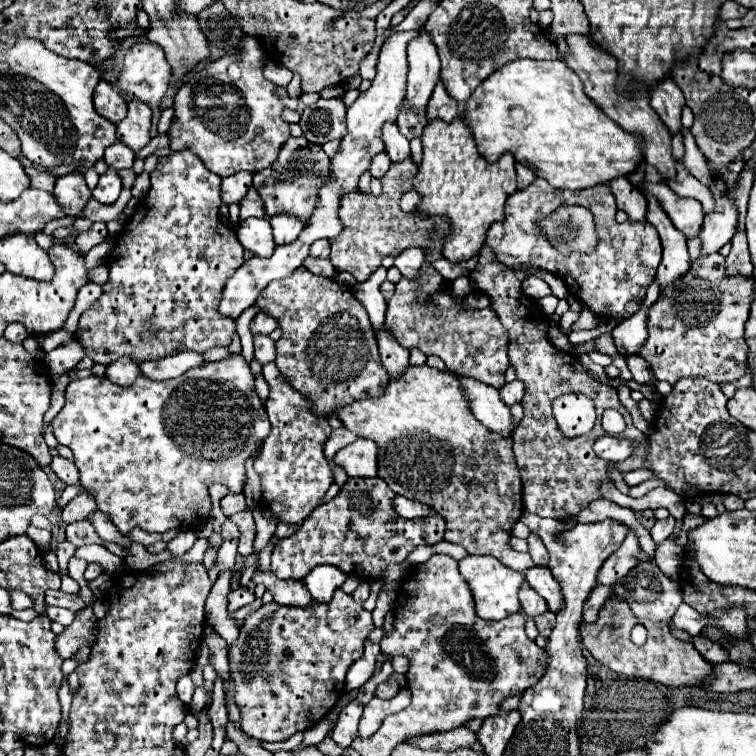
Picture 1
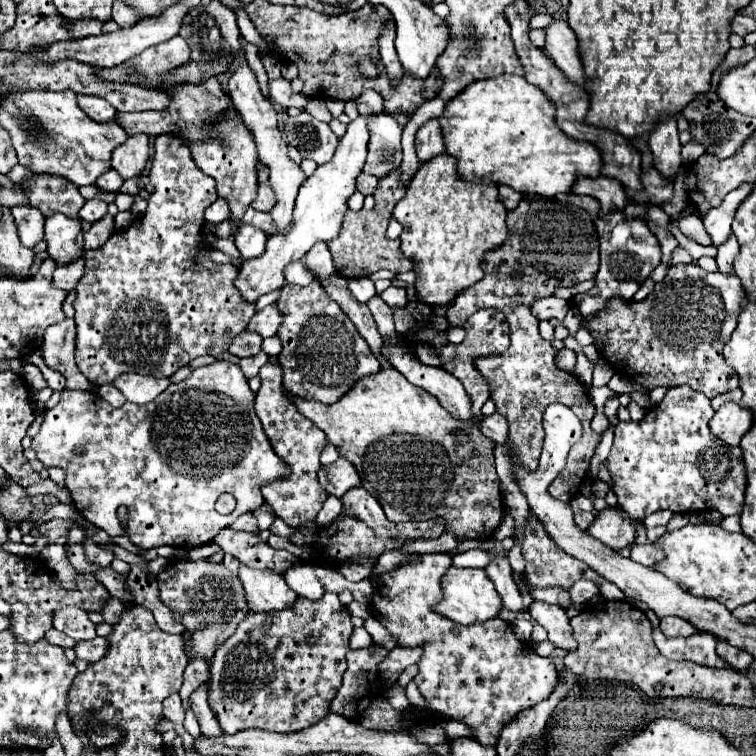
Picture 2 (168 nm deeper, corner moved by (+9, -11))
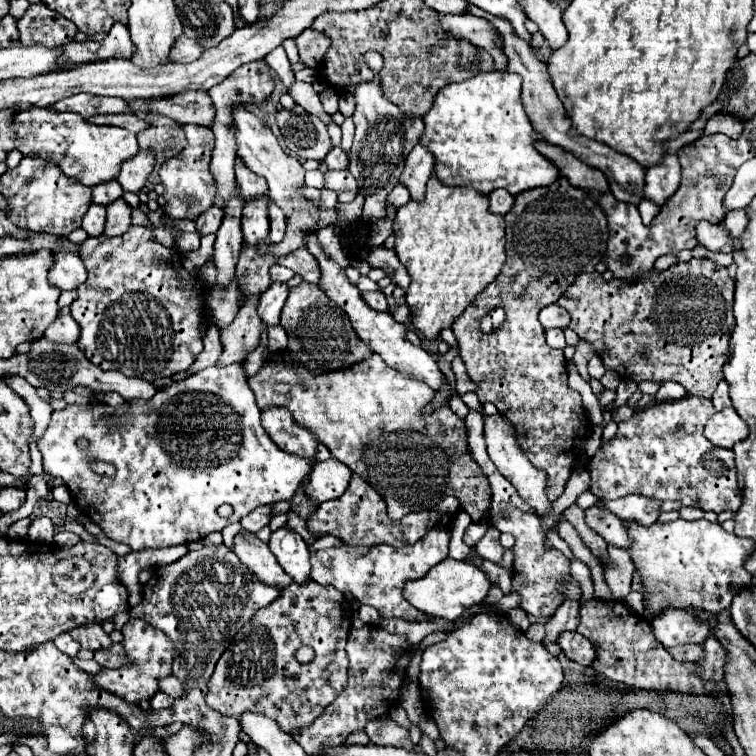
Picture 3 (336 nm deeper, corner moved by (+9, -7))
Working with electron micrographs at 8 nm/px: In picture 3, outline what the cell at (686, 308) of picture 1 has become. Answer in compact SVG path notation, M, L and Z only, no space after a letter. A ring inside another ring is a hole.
M690 259L688 263L676 263L672 267L668 267L666 271L662 273L646 273L642 275L642 279L636 279L632 285L626 283L626 281L620 281L620 279L610 279L610 281L604 281L600 273L582 273L578 275L576 283L572 283L566 293L562 295L562 299L558 299L558 303L570 313L570 329L578 333L580 339L588 341L594 345L598 357L604 361L606 369L612 369L616 371L622 379L626 381L656 381L656 383L664 383L664 381L678 381L680 385L684 385L684 389L692 395L698 395L698 397L704 397L704 399L712 399L712 393L716 391L718 383L724 379L724 373L722 373L722 365L726 363L728 359L728 339L730 339L730 333L734 329L734 315L732 315L732 303L734 303L734 279L728 275L726 267L718 267L714 265L712 261L708 259Z

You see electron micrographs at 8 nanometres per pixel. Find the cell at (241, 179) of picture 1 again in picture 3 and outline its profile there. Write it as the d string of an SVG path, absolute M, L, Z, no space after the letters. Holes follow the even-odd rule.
M212 205L208 211L204 211L204 213L198 217L198 233L200 233L200 235L216 233L218 227L220 227L220 223L222 223L222 217L224 217L224 209Z

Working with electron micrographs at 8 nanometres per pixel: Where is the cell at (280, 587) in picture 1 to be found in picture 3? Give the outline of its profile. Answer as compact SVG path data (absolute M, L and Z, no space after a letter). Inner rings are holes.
M236 535L232 551L238 555L238 559L266 585L286 589L292 579L284 573L284 569L278 565L274 553L266 543L262 543L256 535Z

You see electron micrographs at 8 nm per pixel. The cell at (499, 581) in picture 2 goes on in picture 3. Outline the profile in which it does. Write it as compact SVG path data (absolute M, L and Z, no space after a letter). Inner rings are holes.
M490 525L488 533L476 543L476 551L480 553L482 559L488 559L496 565L502 565L502 553L504 553L504 547L498 543L498 537L500 537L500 531L496 527Z

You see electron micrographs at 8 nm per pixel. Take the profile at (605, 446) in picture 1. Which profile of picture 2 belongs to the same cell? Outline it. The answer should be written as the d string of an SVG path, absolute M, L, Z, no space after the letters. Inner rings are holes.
M686 385L672 387L662 403L648 409L646 415L634 423L618 423L614 427L614 445L608 457L608 471L612 477L612 491L618 497L618 505L634 519L644 519L654 511L670 509L674 513L694 513L716 509L726 515L740 515L746 491L746 469L740 447L730 447L710 433L708 421L714 409L710 399L692 391Z

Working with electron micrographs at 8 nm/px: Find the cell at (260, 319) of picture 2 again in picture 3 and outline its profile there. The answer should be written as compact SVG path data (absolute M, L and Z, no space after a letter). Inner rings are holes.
M272 283L272 287L260 295L258 315L262 323L266 323L268 327L280 323L280 313L286 303L286 297L288 297L288 287L284 283Z

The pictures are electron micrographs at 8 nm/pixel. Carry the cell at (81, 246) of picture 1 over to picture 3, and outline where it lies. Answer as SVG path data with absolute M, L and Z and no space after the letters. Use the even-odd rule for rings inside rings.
M118 199L118 201L110 203L108 205L108 217L106 217L104 235L106 237L124 235L128 231L128 227L130 227L130 211L132 211L132 207L124 199Z

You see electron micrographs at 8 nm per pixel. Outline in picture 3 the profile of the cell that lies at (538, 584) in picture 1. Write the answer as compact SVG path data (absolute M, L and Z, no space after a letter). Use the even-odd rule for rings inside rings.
M564 631L562 635L558 635L556 643L562 647L562 651L568 659L572 659L584 667L588 667L596 657L592 643L588 639L584 639L582 635L578 635L576 631Z

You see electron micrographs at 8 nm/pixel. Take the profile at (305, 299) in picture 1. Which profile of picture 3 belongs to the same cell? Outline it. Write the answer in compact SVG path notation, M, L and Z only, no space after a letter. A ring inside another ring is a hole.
M306 281L290 289L280 325L288 333L288 353L312 375L348 369L350 365L372 355L372 351L354 333L350 319L346 319L346 313L320 287Z

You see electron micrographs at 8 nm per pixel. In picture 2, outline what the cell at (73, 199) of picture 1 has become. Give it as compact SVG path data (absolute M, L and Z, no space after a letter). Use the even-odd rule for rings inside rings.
M52 215L46 219L46 243L48 255L56 265L68 265L82 257L84 237L78 219L66 219L66 215Z

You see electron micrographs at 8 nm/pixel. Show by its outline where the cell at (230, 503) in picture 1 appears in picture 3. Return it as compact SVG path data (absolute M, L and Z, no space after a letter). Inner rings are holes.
M264 505L264 507L258 507L258 509L254 509L252 513L248 513L240 523L242 523L242 527L244 527L246 531L258 533L262 527L266 527L266 525L270 523L270 519L272 519L270 507Z

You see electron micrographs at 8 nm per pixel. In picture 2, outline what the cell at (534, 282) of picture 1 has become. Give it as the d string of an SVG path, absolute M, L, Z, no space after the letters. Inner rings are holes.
M558 297L538 299L538 303L534 303L534 307L532 307L532 315L538 321L550 321L550 319L562 321L568 313L568 307L570 307L570 303L566 299L558 299Z

